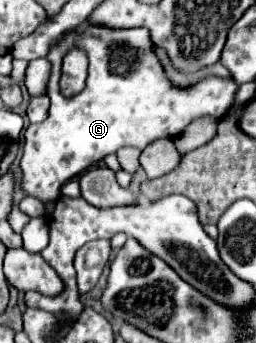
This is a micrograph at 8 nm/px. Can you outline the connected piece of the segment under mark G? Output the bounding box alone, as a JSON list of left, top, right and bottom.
[20,24,238,204]

